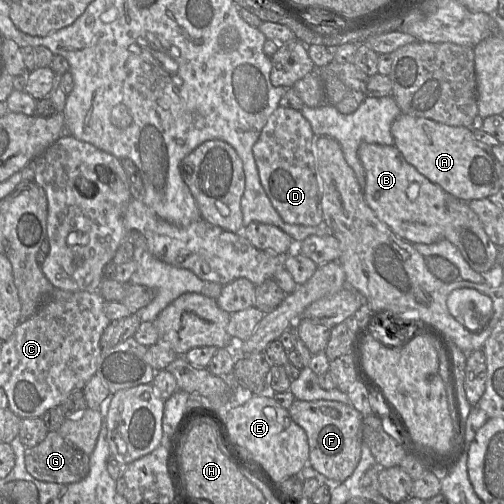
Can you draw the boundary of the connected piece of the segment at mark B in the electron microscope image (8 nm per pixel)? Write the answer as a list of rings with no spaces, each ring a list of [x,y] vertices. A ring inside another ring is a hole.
[[[363,142],[357,153],[365,171],[365,201],[380,221],[410,244],[432,244],[444,238],[447,192],[409,164],[395,145]]]

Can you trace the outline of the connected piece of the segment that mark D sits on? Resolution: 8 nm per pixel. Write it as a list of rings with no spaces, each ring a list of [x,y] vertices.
[[[279,106],[270,115],[252,149],[261,185],[288,224],[318,226],[323,222],[315,137],[309,121],[300,111]]]

